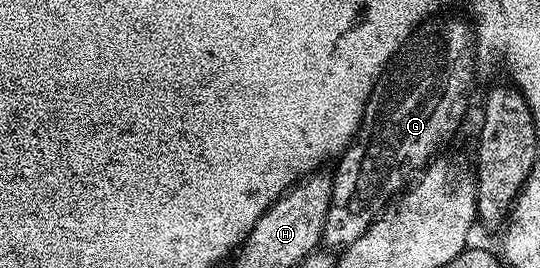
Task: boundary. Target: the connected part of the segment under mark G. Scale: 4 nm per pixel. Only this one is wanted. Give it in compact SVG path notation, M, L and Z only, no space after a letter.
M430 16L418 25L381 73L357 134L336 162L337 170L332 170L331 207L327 207L323 238L330 250L346 249L371 227L390 200L438 156L437 148L460 127L469 109L475 66L473 26L464 16L441 16Z

